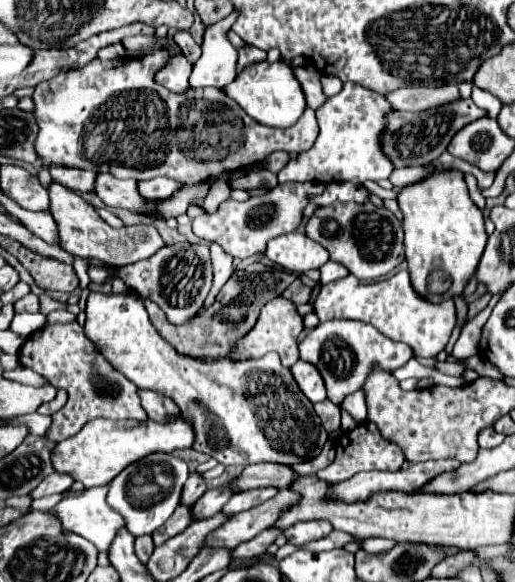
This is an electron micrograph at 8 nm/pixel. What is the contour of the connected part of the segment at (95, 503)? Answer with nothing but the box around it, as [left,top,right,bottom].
[51,487,127,551]

